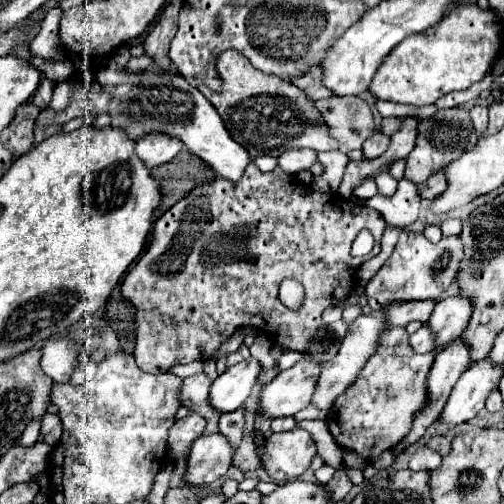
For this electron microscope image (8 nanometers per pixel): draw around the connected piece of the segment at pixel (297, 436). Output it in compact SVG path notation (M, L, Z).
M295 427L293 431L273 433L267 437L261 465L273 481L287 483L301 477L309 469L315 455L317 445L313 435L301 427Z

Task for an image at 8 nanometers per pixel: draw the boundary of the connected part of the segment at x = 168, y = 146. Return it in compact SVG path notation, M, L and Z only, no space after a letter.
M145 133L137 139L137 155L151 169L163 163L169 163L183 149L183 141L169 137L165 133Z

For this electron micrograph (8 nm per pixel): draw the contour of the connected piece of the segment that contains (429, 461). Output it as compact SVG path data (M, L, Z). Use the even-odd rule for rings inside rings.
M419 447L409 461L409 469L413 469L413 471L433 471L433 469L441 467L441 461L443 461L443 457L437 451L433 451L429 447Z

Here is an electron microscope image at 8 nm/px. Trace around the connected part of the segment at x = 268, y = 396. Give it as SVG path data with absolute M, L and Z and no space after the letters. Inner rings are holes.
M303 359L287 371L281 371L271 383L267 383L259 395L257 413L261 417L285 417L305 409L319 383L323 365L311 359Z

